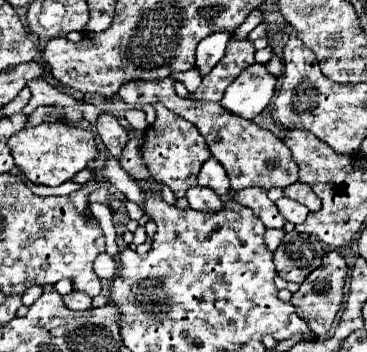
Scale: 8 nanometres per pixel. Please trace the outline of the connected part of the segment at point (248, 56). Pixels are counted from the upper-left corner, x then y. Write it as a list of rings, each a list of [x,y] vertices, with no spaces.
[[[229,40],[223,60],[219,60],[215,68],[207,76],[203,76],[203,82],[197,92],[189,93],[184,84],[179,81],[175,83],[175,91],[182,98],[219,102],[223,98],[225,88],[235,80],[235,76],[243,68],[247,68],[247,64],[255,62],[253,54],[255,54],[255,48],[249,40]]]

